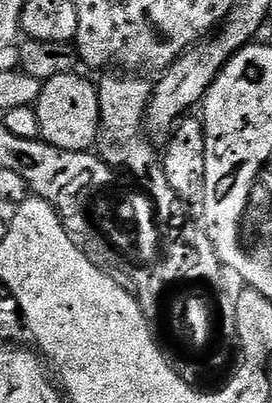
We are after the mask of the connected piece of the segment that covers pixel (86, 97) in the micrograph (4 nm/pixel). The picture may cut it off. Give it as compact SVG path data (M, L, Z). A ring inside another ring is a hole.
M77 75L56 76L44 81L35 111L41 131L40 139L45 143L59 150L87 152L96 145L97 135L101 132L99 98L97 97L97 84Z

